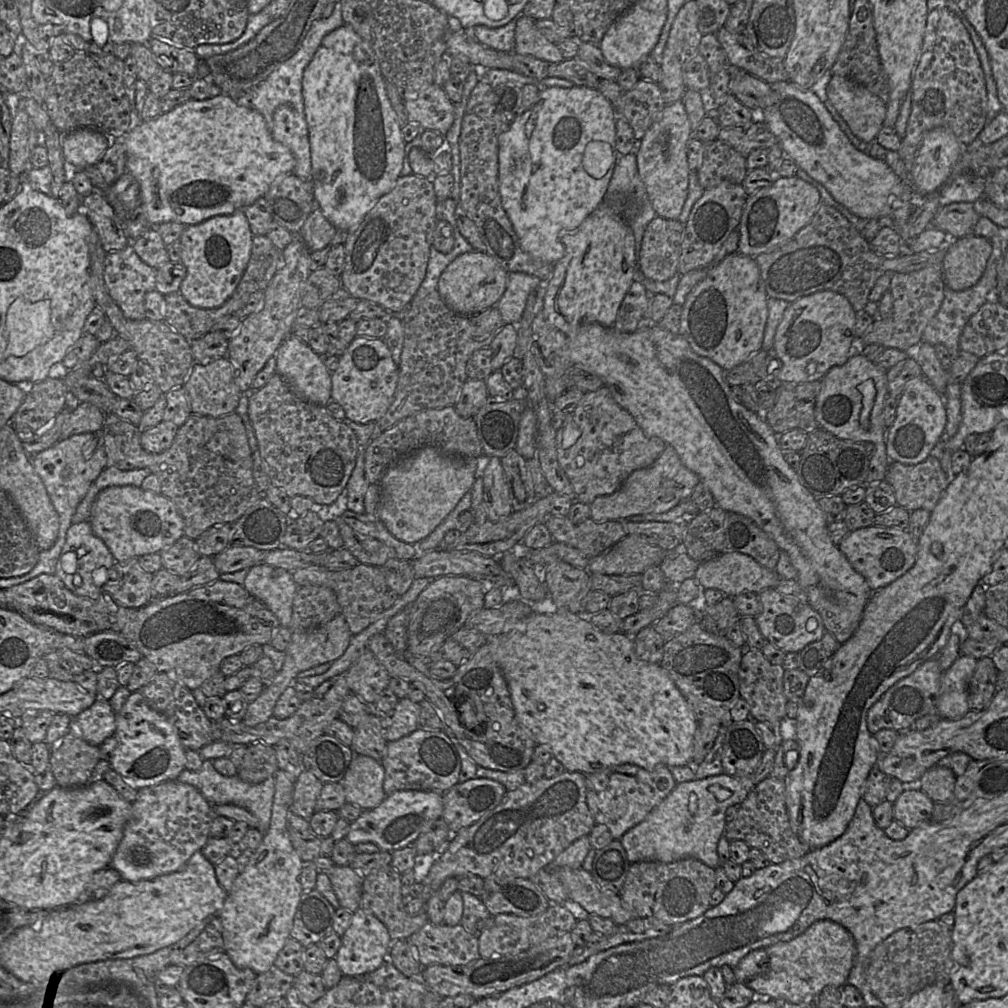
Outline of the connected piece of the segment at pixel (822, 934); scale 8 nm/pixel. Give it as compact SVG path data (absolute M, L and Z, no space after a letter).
M822 919L790 941L749 952L732 969L736 982L752 989L759 999L774 999L781 1003L815 1002L825 987L846 984L855 955L851 933L834 921Z

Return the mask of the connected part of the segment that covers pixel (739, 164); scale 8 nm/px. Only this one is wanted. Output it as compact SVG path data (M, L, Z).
M719 138L703 145L703 161L696 172L701 186L708 189L722 181L742 184L748 173L746 157Z

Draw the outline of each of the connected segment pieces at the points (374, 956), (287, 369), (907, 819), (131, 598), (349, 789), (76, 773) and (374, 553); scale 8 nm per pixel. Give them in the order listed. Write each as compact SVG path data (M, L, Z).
M359 908L353 913L351 922L343 936L341 945L335 956L337 964L345 976L359 976L373 972L379 968L387 958L387 952L392 945L386 926L372 913Z
M293 334L284 339L275 353L276 373L278 373L292 390L304 400L327 406L332 401L332 378L324 359L316 354L308 344L304 343Z
M921 790L903 791L893 803L894 820L909 830L931 819L934 802Z
M138 558L116 562L117 580L105 587L116 603L130 608L145 606L154 599L153 574L147 572Z
M359 754L354 755L341 780L346 802L362 810L378 807L387 798L383 783L382 763Z
M72 720L70 731L52 746L49 769L55 777L57 786L74 788L89 783L99 760L99 746L83 740Z
M340 517L335 519L335 522L339 527L343 547L357 559L358 563L382 567L387 560L394 558L394 551L381 541L355 531Z

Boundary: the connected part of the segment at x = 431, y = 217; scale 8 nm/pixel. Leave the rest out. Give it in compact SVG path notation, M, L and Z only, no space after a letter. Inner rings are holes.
M415 174L400 176L393 189L378 200L344 243L346 258L340 276L342 286L357 299L375 302L389 313L407 309L426 276L430 248L438 223L436 207L437 198L430 179Z

